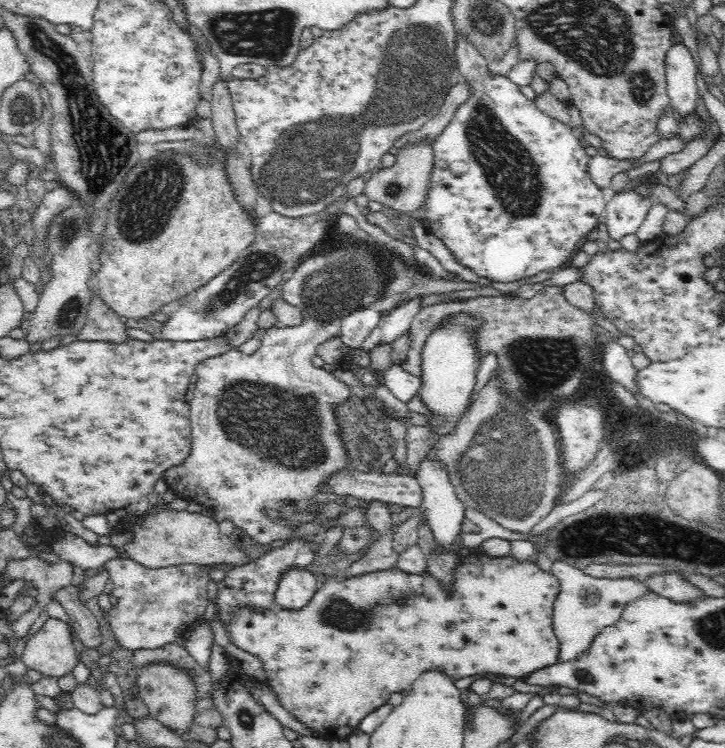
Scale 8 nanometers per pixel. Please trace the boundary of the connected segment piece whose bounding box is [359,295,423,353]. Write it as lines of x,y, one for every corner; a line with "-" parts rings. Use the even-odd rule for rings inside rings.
414,295
395,303
392,310
380,313
376,324
359,344
359,349
370,353
378,345
389,345
395,338
406,334
411,316
417,312
422,301
420,295

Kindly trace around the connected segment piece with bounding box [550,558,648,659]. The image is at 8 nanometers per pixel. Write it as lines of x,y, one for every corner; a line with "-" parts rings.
558,558
550,560
550,568
559,582
551,606
551,628
559,640
558,656
562,659
573,659
585,651
595,632
603,626
611,625
619,617
620,605
648,590
648,587
636,580
592,575
587,570
579,570

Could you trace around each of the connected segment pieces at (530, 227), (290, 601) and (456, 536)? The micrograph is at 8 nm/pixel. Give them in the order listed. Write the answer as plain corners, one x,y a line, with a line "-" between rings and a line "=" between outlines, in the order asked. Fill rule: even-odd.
456,42
454,45
454,56
456,68
462,76
465,86
467,86
467,97
453,111
447,123
441,131
429,140
431,150
431,165
427,174
427,187
423,196
422,223
428,234
435,236
444,248
455,258
464,268
474,274
481,276
485,281
514,282
520,279
536,276
546,270
554,270
556,267
569,267
568,262
582,244
587,240
586,236
598,226
604,214
605,202
608,196
604,196
600,189
589,179
585,171
585,160
587,159
586,148
581,145
580,138
572,134
570,127
564,123
548,116
532,104
532,100
524,98
522,92
518,90
518,85
510,81
506,76
490,76
488,70
489,63
478,54
478,51
467,42
=
302,567
287,570
278,579
273,592
273,604
276,608
298,610
303,607
318,588
314,574
=
425,458
424,462
420,463
420,468
416,472
416,479
421,488
421,509
427,518
427,525
430,526
432,534
440,545
440,549
446,552
451,552
453,544
461,542
460,534
464,534
462,524
464,524
464,514
460,508
460,499
454,496
454,491
450,481
448,481
448,473
444,471
444,465
436,463
431,458

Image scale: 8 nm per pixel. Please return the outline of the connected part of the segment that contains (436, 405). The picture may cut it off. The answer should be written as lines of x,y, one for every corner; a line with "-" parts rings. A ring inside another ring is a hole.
460,314
450,318
441,328
433,330
421,346
421,387
418,396
432,413
430,422
434,425
436,435
450,432
454,428
454,422
464,416
472,404
476,372
480,367
480,357
475,352
473,340
473,332
478,326
473,318

